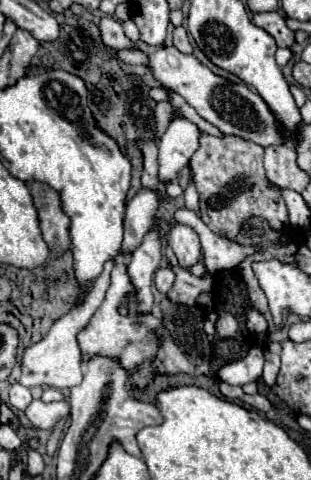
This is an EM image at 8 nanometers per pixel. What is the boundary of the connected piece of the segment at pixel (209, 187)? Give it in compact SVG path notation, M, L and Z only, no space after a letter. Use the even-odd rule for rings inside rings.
M202 134L200 148L190 160L194 186L200 194L200 218L214 232L234 240L244 222L250 218L262 218L274 230L288 226L288 208L280 188L270 186L270 180L262 166L264 148L254 142L232 138L232 136L210 136Z

